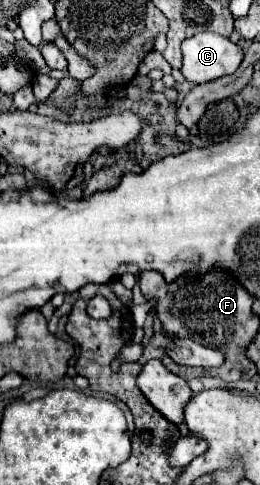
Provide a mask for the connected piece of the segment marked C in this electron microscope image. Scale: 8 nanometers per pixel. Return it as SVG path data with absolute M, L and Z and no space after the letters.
M200 33L182 43L182 73L188 81L200 85L216 77L232 75L244 57L240 45L216 33Z

